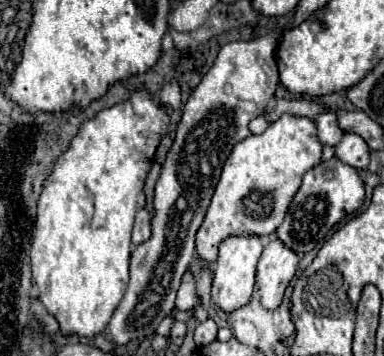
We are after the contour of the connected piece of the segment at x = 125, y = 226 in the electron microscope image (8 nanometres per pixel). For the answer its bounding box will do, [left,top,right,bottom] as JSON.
[31,92,169,338]

